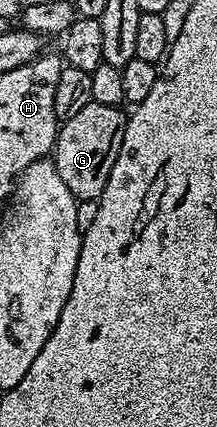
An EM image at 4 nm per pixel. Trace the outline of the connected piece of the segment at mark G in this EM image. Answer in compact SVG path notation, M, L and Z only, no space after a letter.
M92 102L85 106L85 110L73 114L73 118L60 123L53 159L57 174L61 174L76 201L98 200L105 190L105 182L109 182L109 170L113 170L113 162L117 162L117 154L121 150L121 138L125 138L128 113L123 110L113 104Z

